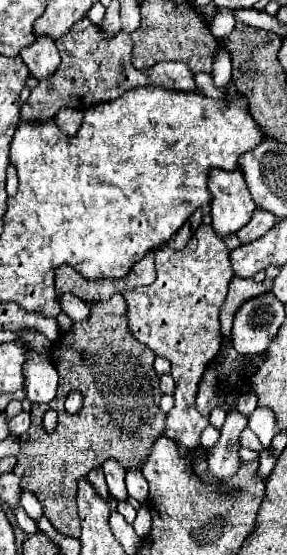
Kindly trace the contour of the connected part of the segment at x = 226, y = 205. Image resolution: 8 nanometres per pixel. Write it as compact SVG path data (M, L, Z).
M210 168L208 188L212 194L210 214L212 214L214 232L220 238L238 232L256 210L256 204L248 192L242 172Z

